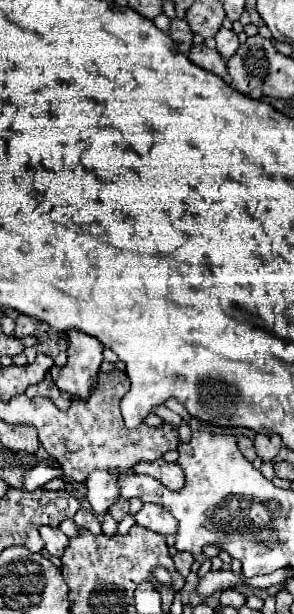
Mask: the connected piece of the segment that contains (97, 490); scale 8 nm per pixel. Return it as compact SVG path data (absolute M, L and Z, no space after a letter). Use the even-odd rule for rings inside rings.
M90 473L86 479L86 489L88 489L88 501L92 505L92 511L96 515L102 515L108 511L110 505L114 505L120 497L118 491L118 477L112 473Z

